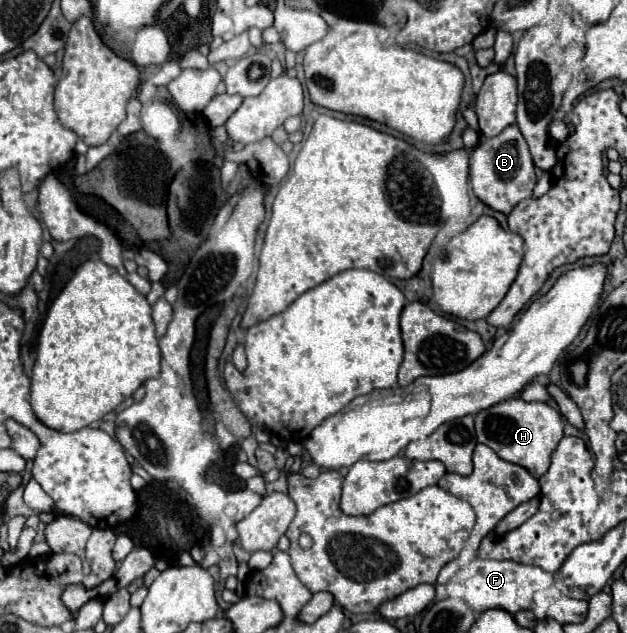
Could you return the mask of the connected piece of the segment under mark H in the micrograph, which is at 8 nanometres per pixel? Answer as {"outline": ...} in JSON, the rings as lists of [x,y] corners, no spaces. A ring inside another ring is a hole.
{"outline":[[[509,398],[493,408],[475,414],[477,440],[497,452],[507,462],[521,464],[531,476],[541,478],[551,466],[551,454],[563,438],[563,416],[557,408],[545,402],[525,402],[521,398]]]}

